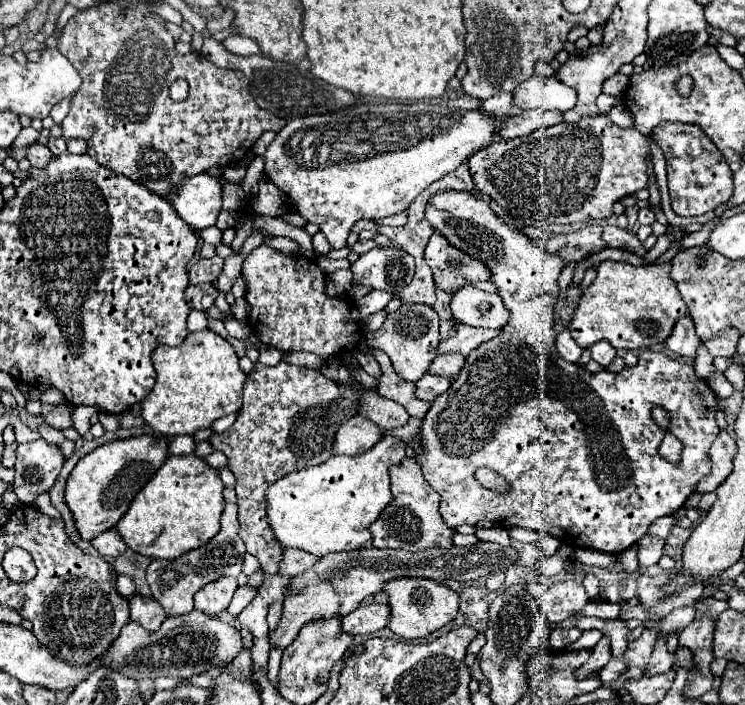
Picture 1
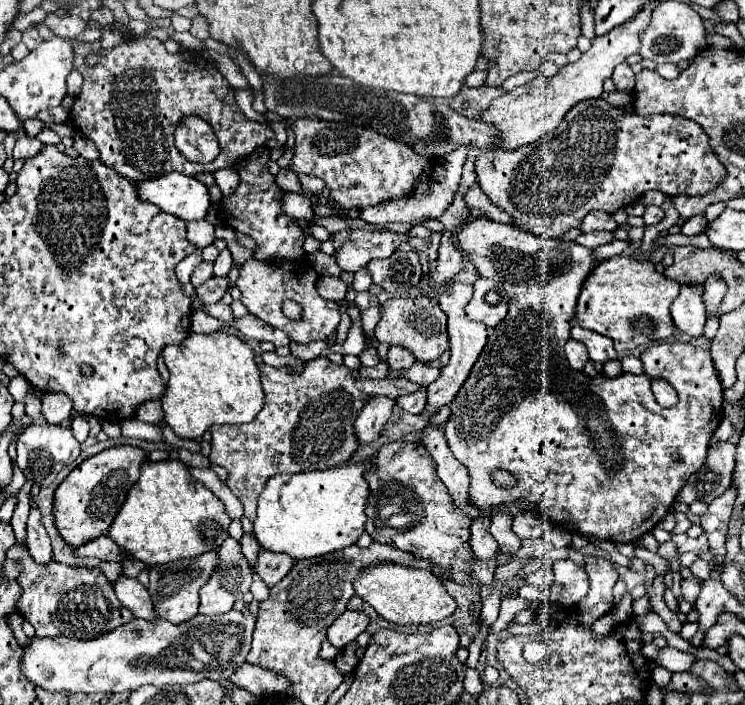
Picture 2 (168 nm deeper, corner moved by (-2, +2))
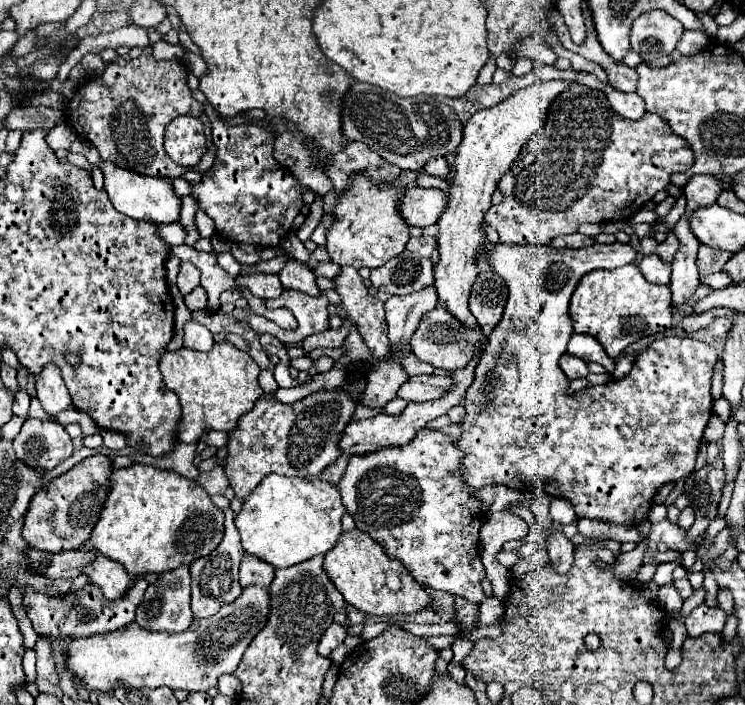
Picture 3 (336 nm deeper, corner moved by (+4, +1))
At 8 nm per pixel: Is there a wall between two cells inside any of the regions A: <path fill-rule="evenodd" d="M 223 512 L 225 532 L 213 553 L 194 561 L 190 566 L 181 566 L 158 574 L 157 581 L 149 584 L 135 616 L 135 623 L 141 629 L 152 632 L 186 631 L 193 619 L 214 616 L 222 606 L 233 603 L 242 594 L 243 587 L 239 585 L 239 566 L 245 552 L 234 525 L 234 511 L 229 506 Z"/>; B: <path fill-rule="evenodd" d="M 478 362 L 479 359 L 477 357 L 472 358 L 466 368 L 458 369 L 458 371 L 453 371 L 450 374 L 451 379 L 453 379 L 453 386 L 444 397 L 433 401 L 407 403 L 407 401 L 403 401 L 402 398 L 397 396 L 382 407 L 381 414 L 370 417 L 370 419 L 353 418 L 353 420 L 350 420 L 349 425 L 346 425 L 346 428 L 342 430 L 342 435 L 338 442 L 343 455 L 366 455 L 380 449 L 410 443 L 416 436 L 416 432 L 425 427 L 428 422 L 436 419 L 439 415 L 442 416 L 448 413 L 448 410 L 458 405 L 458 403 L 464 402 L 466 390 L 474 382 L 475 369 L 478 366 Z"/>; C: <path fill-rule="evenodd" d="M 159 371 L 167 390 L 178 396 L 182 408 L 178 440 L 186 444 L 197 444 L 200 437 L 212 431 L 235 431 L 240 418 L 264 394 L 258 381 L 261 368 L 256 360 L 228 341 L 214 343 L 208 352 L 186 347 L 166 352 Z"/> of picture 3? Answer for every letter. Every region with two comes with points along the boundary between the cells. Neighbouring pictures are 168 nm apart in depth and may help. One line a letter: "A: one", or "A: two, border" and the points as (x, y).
A: two, border (189, 566), (190, 610), (193, 618)
B: two, border (407, 403), (401, 413), (396, 415), (381, 414)
C: one

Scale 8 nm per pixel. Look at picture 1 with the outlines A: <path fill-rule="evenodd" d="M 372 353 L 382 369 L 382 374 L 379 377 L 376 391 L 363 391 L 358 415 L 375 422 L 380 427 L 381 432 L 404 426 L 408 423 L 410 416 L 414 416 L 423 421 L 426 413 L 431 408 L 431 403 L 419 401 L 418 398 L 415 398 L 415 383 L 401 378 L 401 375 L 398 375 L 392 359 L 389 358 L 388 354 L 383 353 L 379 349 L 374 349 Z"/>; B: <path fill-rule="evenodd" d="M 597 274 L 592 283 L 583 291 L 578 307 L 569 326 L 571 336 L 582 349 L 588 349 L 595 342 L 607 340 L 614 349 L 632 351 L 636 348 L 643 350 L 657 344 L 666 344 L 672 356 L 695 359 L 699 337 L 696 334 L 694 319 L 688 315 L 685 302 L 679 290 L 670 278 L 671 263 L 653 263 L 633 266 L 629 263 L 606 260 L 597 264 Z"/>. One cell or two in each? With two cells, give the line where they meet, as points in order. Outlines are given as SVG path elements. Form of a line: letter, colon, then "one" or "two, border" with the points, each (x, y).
A: two, border (375, 392), (380, 396), (397, 401), (410, 415)
B: two, border (687, 315), (683, 314), (674, 323), (665, 342)

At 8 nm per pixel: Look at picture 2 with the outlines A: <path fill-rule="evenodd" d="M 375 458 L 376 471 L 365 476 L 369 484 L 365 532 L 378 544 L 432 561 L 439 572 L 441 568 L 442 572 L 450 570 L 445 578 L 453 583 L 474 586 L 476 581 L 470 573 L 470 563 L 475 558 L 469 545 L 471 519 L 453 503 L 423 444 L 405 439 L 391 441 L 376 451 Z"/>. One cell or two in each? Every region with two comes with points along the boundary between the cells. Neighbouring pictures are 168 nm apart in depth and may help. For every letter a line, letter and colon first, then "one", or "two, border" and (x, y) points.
A: one

